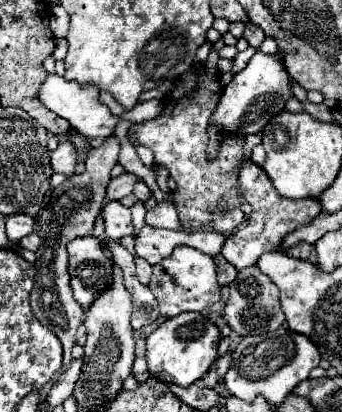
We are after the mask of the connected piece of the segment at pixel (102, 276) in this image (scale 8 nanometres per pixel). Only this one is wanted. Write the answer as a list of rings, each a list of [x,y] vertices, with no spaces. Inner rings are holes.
[[[86,236],[68,244],[68,270],[76,302],[88,310],[92,302],[112,284],[112,260],[98,238]]]

